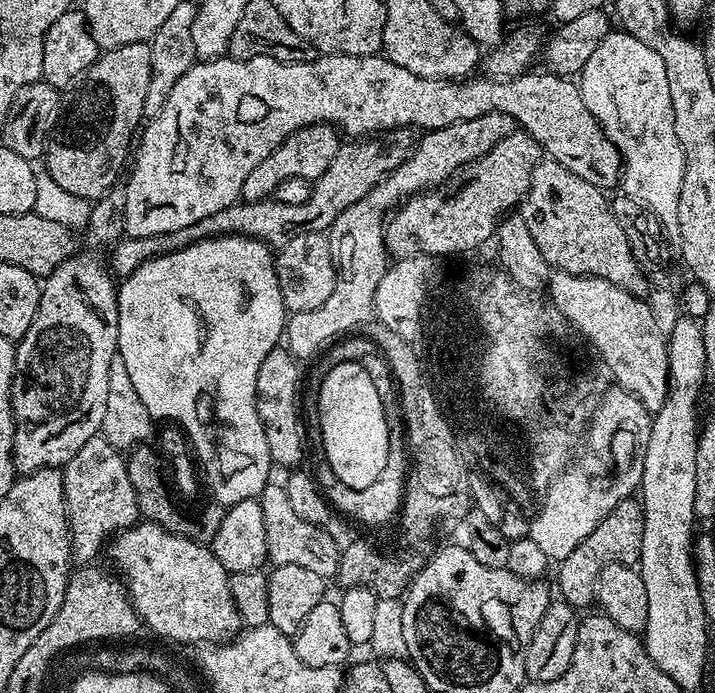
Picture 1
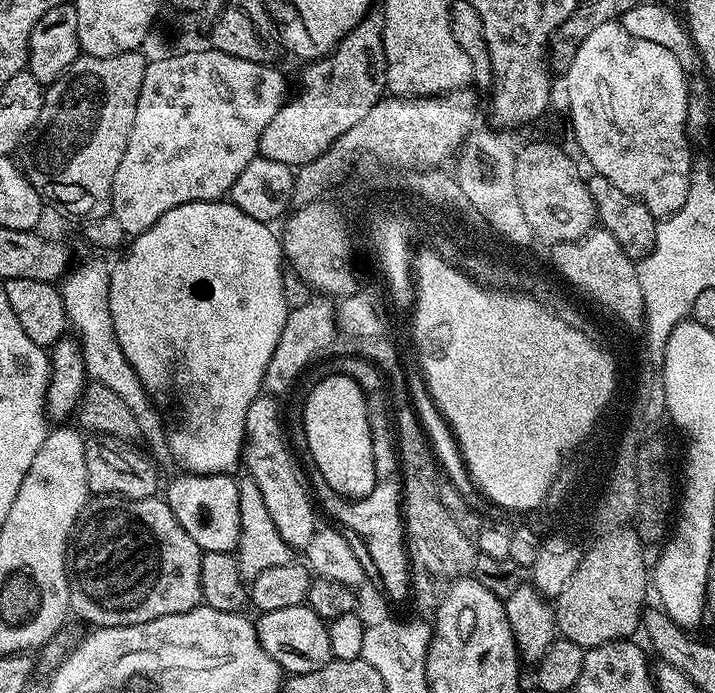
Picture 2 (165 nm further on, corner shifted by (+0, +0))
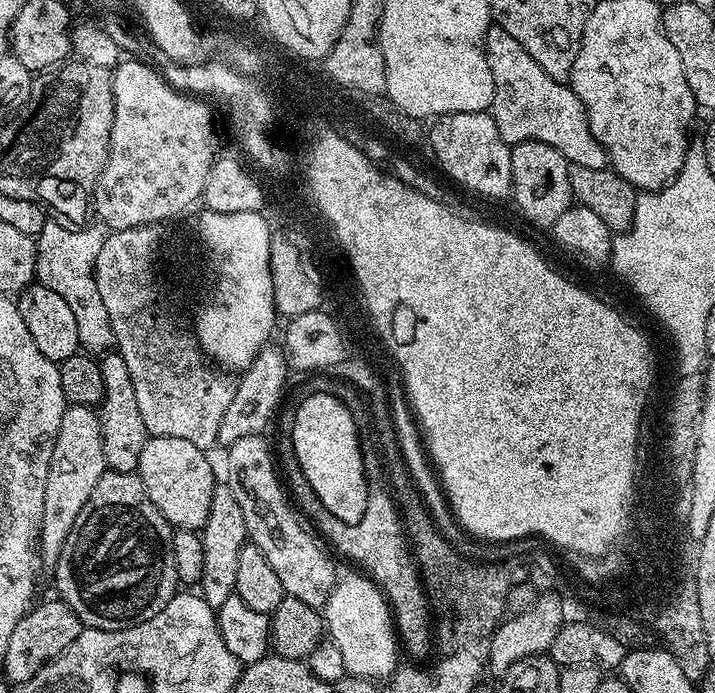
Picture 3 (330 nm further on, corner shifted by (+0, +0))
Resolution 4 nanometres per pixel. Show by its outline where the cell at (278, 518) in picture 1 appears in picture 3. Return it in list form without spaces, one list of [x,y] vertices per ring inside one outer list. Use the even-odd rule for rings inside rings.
[[[217,483],[212,495],[210,514],[199,535],[204,551],[204,569],[198,583],[198,592],[211,608],[217,609],[222,606],[222,602],[226,602],[226,598],[230,598],[235,593],[238,578],[238,554],[248,540],[242,510],[238,510],[238,501],[234,498],[228,483]]]

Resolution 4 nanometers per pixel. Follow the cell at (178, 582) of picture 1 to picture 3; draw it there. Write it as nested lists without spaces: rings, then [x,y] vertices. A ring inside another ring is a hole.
[[[105,470],[94,486],[94,494],[82,506],[70,534],[66,534],[60,557],[56,560],[56,588],[59,599],[78,614],[84,628],[122,630],[138,626],[158,614],[174,598],[181,583],[172,549],[174,529],[162,518],[158,506],[150,502],[146,486],[142,486],[136,472]]]

